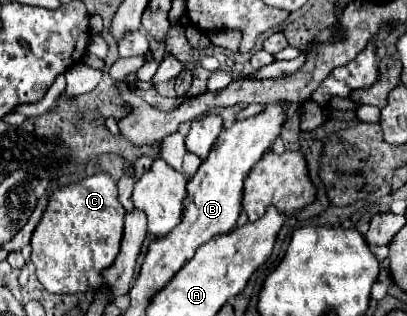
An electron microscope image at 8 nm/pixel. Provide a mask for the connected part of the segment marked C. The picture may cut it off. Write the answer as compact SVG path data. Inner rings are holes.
M95 174L79 184L55 190L31 238L31 262L45 290L77 294L99 290L103 270L115 262L123 236L125 208L117 200L117 184L109 174Z

